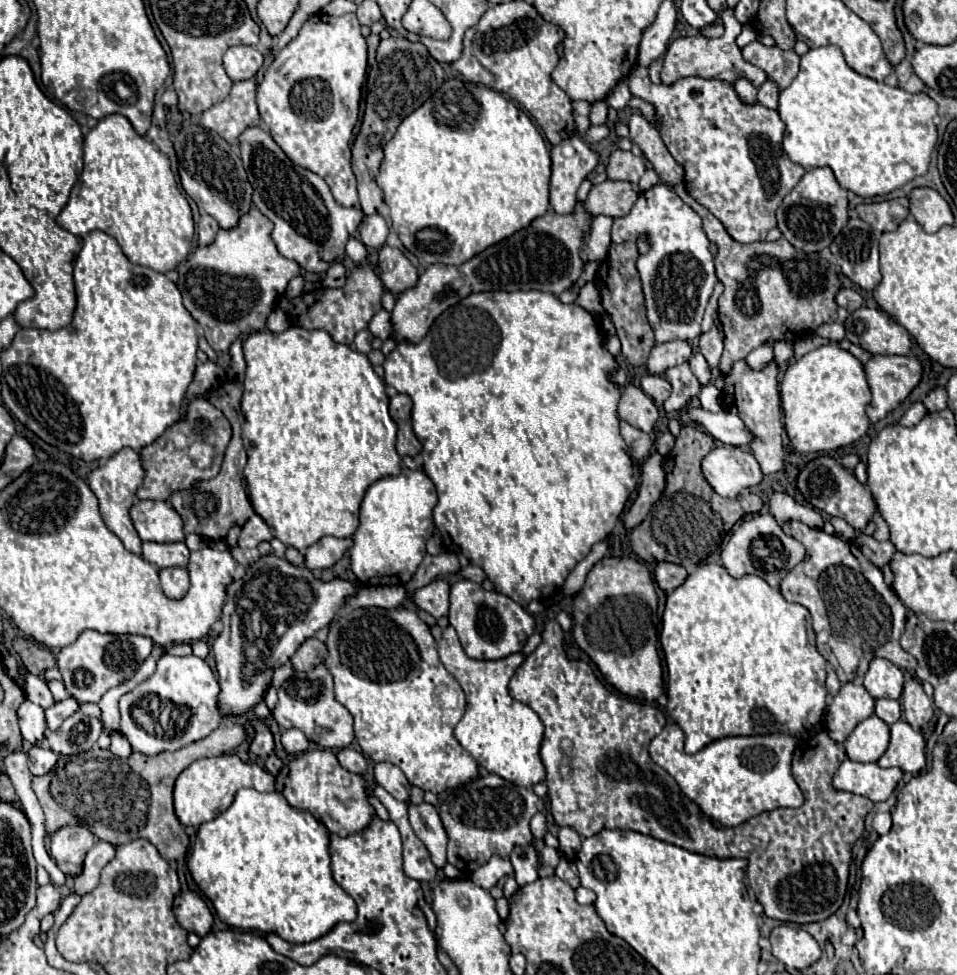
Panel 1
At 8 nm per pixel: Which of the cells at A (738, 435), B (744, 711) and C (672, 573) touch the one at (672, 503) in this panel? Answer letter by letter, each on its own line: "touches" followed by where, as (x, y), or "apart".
A: touches (708, 433)
B: touches (698, 565)
C: touches (673, 563)

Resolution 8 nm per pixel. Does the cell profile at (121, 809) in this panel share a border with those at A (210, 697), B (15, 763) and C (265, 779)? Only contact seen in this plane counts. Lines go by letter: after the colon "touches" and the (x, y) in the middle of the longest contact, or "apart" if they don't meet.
A: touches (180, 747)
B: touches (31, 785)
C: touches (180, 773)

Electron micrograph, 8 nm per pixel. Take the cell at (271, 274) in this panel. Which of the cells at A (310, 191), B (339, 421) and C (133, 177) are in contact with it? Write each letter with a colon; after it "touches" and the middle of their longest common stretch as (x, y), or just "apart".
A: touches (273, 238)
B: touches (253, 331)
C: touches (181, 262)

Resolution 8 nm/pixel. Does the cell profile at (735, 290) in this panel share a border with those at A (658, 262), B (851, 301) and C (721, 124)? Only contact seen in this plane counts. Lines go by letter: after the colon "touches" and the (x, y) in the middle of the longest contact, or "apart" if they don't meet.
A: touches (694, 210)
B: touches (834, 297)
C: touches (718, 219)

